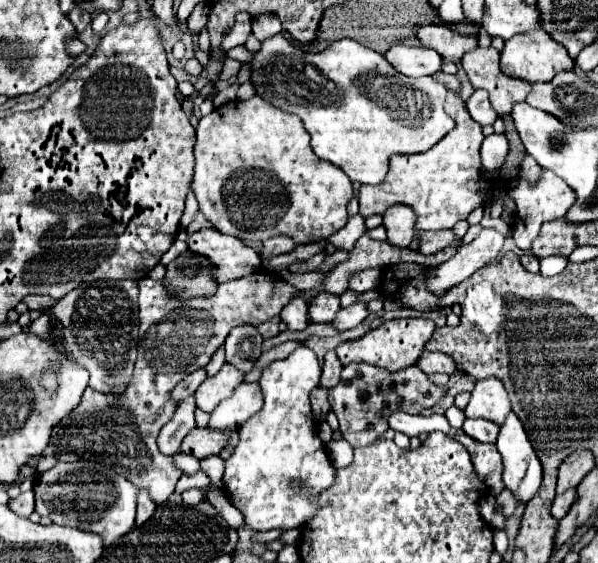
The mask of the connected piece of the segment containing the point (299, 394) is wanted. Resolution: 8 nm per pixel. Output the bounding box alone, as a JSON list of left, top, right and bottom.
[223,347,337,531]

